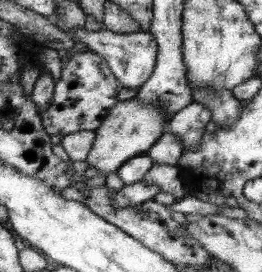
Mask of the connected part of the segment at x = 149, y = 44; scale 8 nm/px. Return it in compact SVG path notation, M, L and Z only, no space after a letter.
M78 26L78 28L71 31L70 35L73 36L74 40L85 44L89 51L102 56L124 88L130 88L130 90L140 88L154 72L157 45L148 31L123 34L103 28L100 31L94 32L94 30L90 30L88 32L84 26Z

